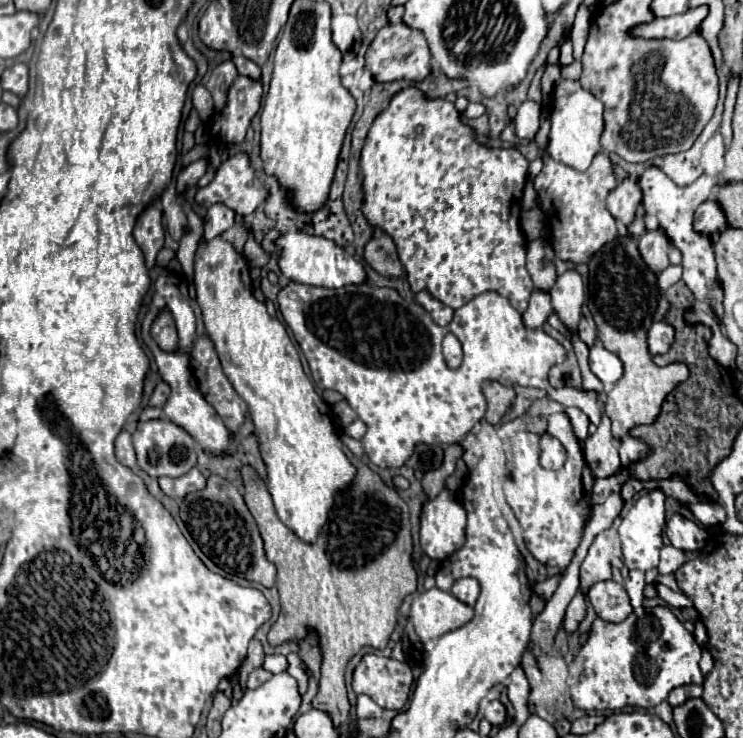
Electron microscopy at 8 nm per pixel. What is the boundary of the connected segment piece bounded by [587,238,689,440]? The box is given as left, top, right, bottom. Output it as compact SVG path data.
M617 238L615 242L603 246L589 262L589 304L587 306L595 318L603 346L623 362L623 376L611 388L611 392L607 394L607 400L605 400L605 414L613 422L613 438L615 440L621 440L623 436L629 434L631 428L635 428L639 424L653 424L661 412L661 404L663 404L665 396L677 384L681 384L689 378L689 368L684 363L673 363L665 367L655 366L651 360L651 354L647 350L647 330L653 322L653 314L655 314L657 298L659 298L655 280L657 280L657 276L641 260L641 254L637 250L637 240L631 240L631 238Z

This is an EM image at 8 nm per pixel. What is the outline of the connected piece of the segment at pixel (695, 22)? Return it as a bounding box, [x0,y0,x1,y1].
[631,6,707,40]

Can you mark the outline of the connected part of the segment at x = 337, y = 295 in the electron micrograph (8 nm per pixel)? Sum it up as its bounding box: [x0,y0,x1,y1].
[279,282,565,468]

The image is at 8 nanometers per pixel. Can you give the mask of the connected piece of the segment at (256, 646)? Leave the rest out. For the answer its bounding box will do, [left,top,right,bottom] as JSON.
[239,642,265,692]

